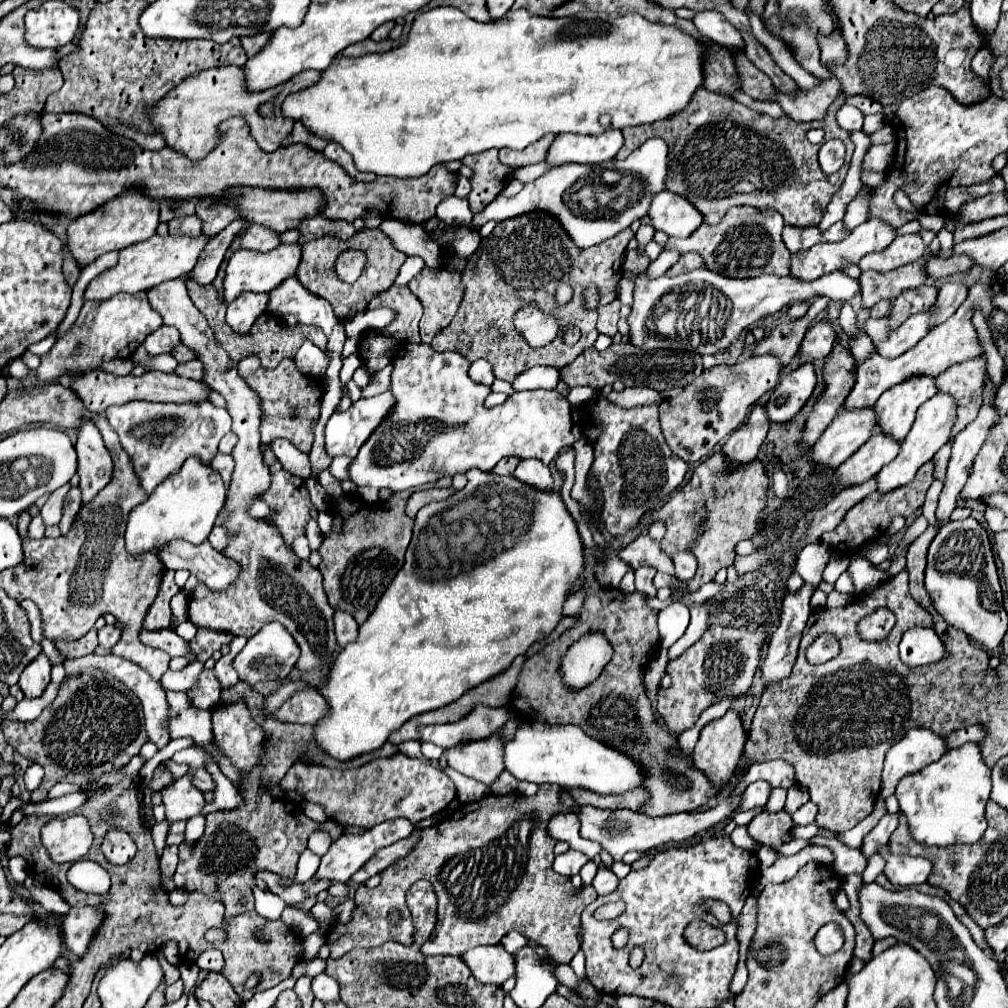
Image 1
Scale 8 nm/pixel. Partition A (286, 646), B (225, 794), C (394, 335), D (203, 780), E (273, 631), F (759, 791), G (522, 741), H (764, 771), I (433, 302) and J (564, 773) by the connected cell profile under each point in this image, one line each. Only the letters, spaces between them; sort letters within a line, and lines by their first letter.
A E
B
C
D
F
G J
H
I

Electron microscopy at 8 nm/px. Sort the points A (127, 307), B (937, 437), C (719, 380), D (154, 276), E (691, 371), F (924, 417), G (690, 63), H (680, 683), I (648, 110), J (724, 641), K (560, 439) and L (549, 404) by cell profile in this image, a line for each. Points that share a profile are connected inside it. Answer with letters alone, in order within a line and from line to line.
A
B F
C
D
E
G I
H J
K L

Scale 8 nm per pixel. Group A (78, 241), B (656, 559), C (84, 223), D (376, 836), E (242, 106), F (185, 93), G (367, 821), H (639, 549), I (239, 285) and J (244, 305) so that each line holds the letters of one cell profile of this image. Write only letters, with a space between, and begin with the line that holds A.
A C
B H
D
E F
G
I
J

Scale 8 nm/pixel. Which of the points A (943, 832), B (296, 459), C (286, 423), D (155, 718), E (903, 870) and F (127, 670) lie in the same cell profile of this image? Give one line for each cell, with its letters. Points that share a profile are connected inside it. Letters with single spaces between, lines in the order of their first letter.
A
B
C
D F
E

